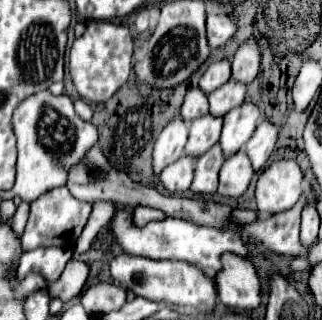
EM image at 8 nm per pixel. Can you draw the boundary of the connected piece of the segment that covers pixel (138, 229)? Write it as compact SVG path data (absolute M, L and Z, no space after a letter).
M122 208L112 216L108 230L112 238L116 240L116 244L128 254L144 256L152 260L182 260L182 262L198 266L200 270L210 268L206 270L208 274L214 274L220 270L220 254L224 252L236 252L240 256L248 256L246 242L240 236L234 236L232 232L220 232L216 228L198 226L188 220L178 220L170 216L166 216L164 220L148 222L146 226L136 226L132 210L128 208Z

